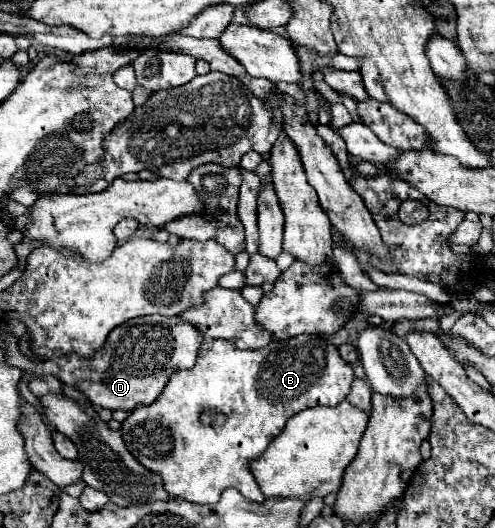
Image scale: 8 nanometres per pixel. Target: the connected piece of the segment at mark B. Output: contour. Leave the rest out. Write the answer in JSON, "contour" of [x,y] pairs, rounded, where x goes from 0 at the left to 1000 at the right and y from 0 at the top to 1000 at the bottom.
{"contour":[[[602,634],[578,646],[545,646],[537,657],[517,665],[485,665],[461,646],[424,642],[408,653],[396,691],[352,706],[311,767],[287,767],[259,786],[246,801],[246,828],[263,858],[287,881],[327,900],[335,930],[352,941],[388,953],[436,953],[453,926],[473,922],[497,945],[529,953],[537,941],[513,911],[505,877],[537,854],[545,835],[566,824],[590,786],[618,771],[675,771],[695,759],[711,718],[711,695],[651,634]]]}

